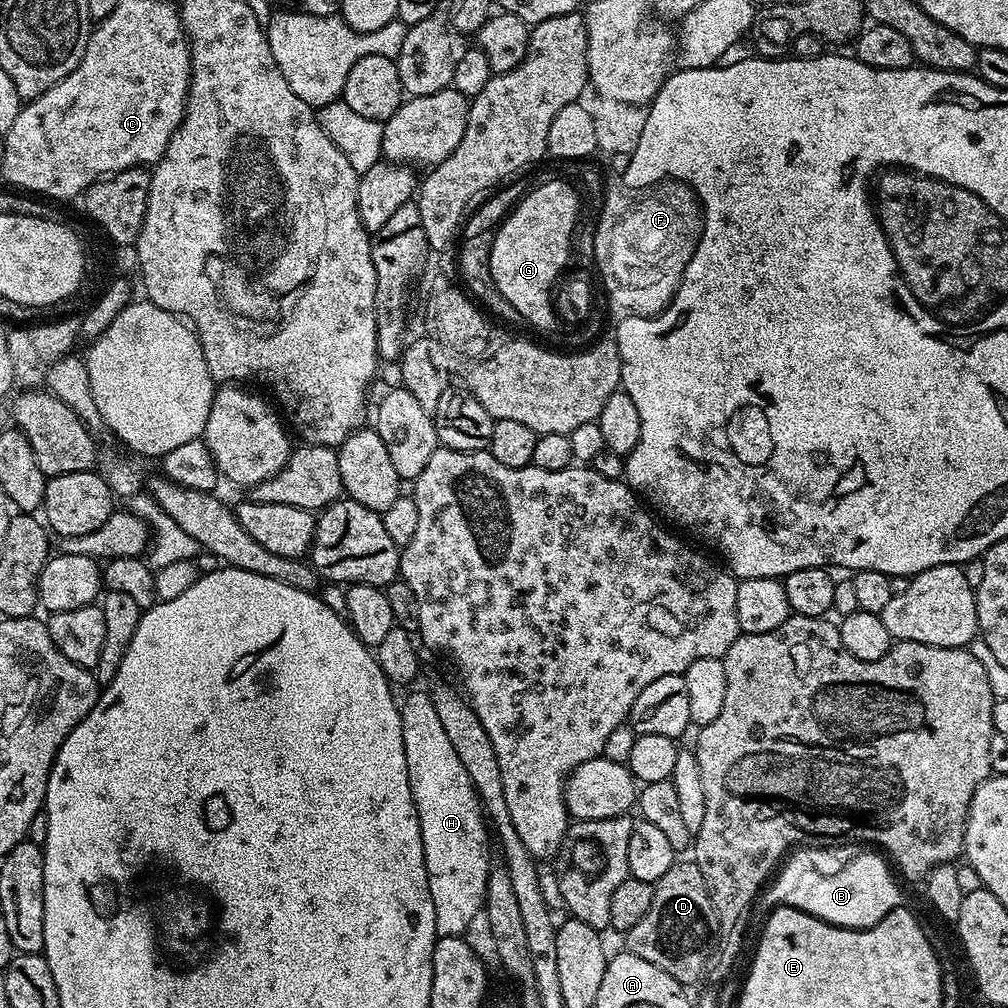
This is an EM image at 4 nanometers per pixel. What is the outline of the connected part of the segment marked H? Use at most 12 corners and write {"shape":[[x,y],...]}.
{"shape":[[429,693],[398,704],[437,937],[467,933],[490,824]]}

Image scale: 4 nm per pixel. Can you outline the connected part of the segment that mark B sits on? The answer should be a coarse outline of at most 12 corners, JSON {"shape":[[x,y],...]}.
{"shape":[[807,848],[757,899],[787,906],[839,928],[872,928],[901,907],[879,851],[827,862]]}

